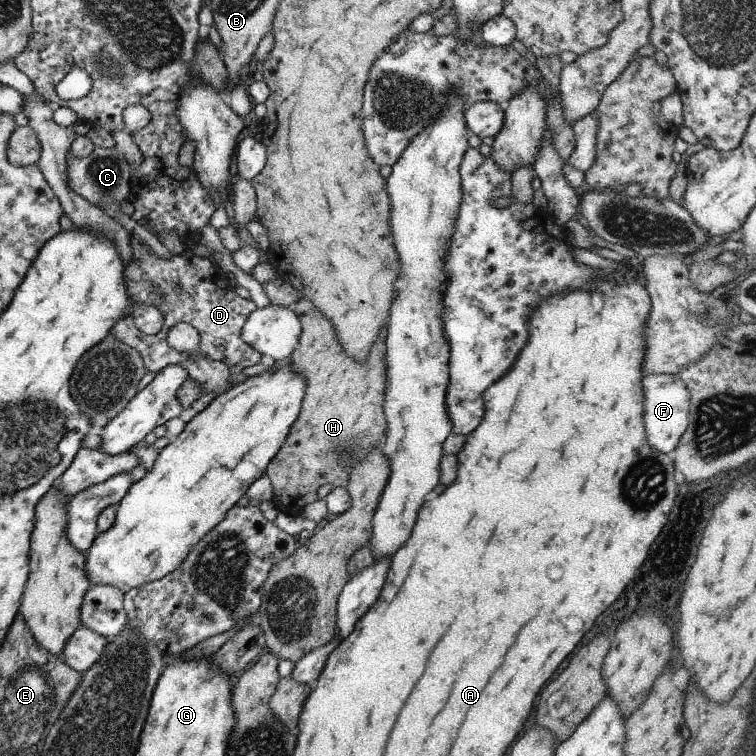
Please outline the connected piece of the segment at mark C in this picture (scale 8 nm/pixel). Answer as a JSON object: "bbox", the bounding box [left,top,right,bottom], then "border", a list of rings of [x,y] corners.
{"bbox":[65,147,130,210],"border":[[[115,147],[94,148],[87,156],[77,158],[68,153],[65,158],[65,176],[67,176],[67,186],[69,190],[84,198],[85,202],[97,206],[99,210],[113,208],[121,204],[123,200],[129,199],[130,191],[130,170],[123,154]]]}

